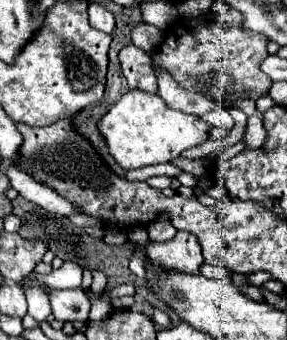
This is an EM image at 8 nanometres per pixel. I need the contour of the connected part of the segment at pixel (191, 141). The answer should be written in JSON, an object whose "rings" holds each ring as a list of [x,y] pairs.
{"rings":[[[142,90],[126,92],[106,116],[96,122],[108,152],[124,170],[142,168],[148,164],[164,164],[178,158],[184,150],[202,144],[208,138],[208,124],[198,116],[170,110],[158,94],[146,94]]]}

